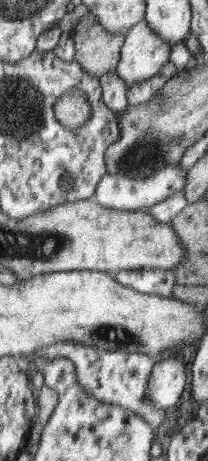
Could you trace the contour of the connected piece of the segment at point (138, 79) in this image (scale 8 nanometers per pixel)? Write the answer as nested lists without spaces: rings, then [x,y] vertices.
[[[139,22],[124,38],[121,60],[115,71],[119,78],[125,80],[129,89],[133,84],[141,84],[162,70],[169,60],[171,42],[153,34],[145,22]]]

